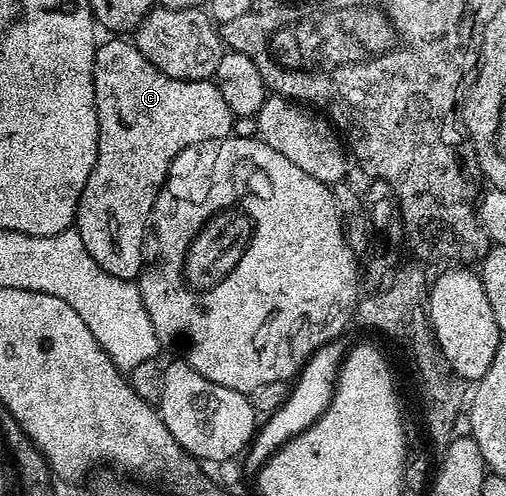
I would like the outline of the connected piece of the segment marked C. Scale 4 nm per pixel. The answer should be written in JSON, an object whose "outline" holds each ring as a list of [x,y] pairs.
{"outline":[[[110,38],[97,45],[94,50],[94,101],[96,102],[96,114],[98,115],[98,157],[96,166],[92,166],[92,174],[88,174],[88,182],[80,194],[78,203],[78,215],[76,217],[76,230],[88,250],[92,254],[99,266],[108,274],[112,274],[121,280],[134,280],[135,277],[143,271],[142,268],[142,243],[148,240],[148,225],[152,220],[154,203],[158,197],[158,191],[162,189],[162,183],[170,173],[170,164],[184,150],[193,144],[203,144],[209,140],[222,140],[224,137],[231,135],[231,128],[235,117],[228,110],[228,102],[224,102],[224,94],[220,94],[217,84],[210,80],[177,80],[171,76],[166,76],[144,54],[140,54],[138,47],[126,38]]]}

